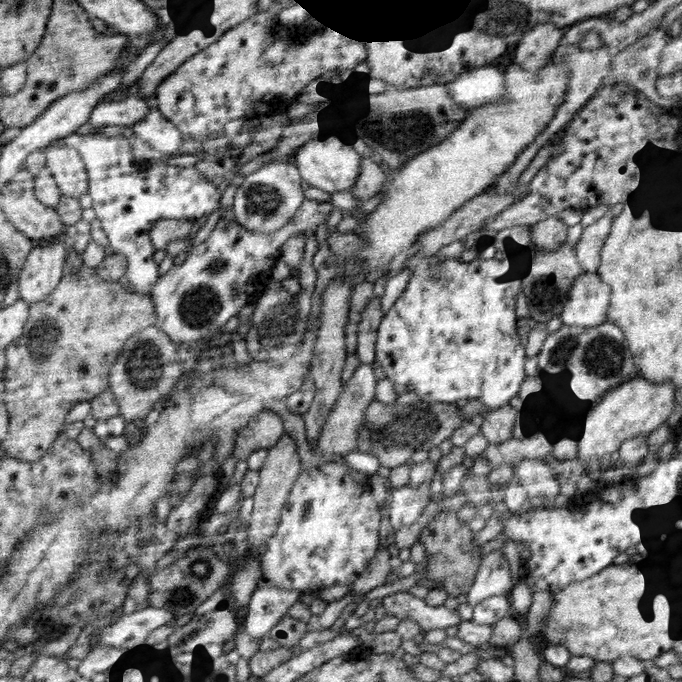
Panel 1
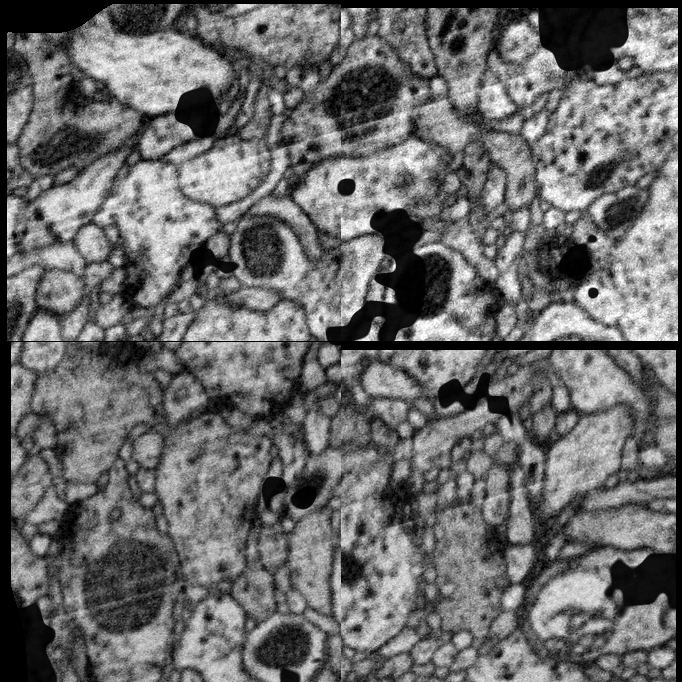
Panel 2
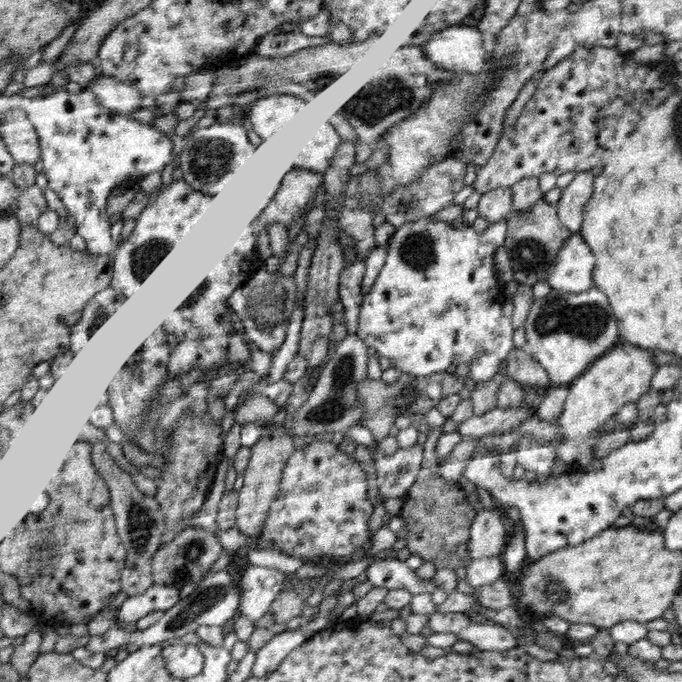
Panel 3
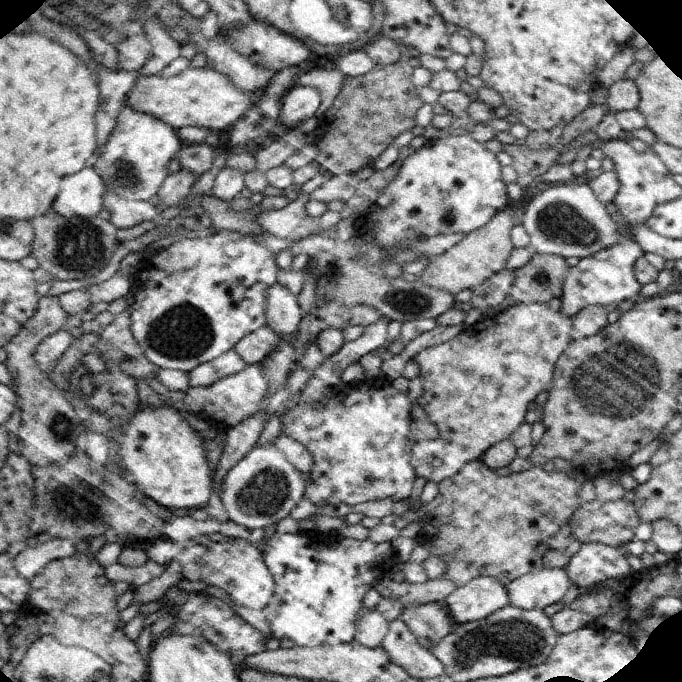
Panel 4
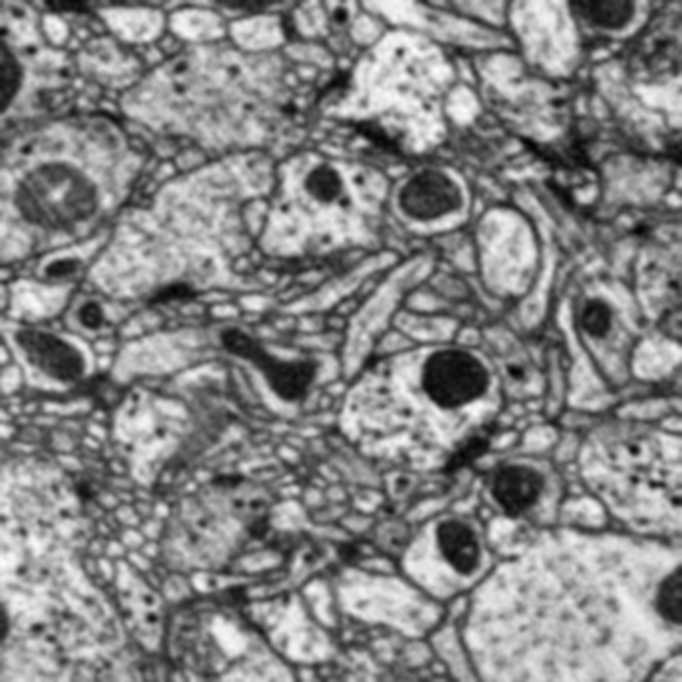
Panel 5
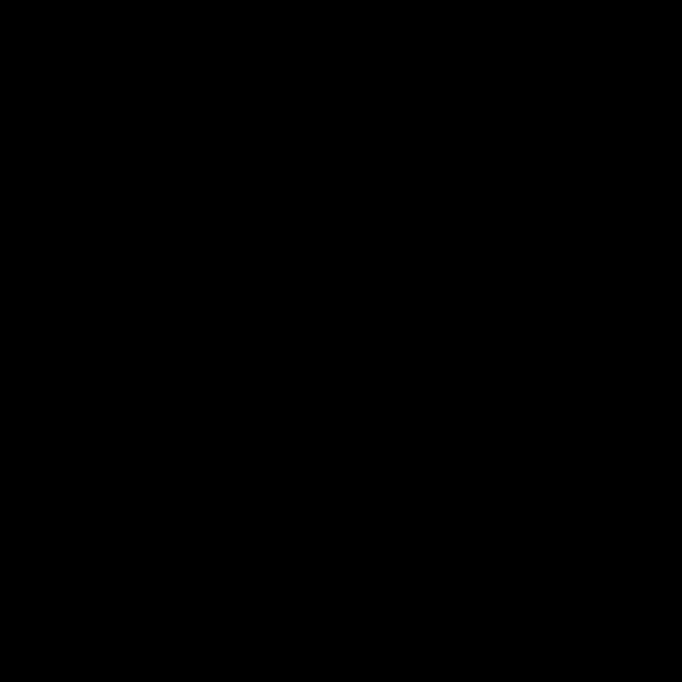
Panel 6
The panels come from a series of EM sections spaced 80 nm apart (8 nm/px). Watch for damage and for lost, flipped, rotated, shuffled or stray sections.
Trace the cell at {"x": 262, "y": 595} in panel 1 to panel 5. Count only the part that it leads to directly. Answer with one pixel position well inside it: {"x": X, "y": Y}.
{"x": 80, "y": 404}

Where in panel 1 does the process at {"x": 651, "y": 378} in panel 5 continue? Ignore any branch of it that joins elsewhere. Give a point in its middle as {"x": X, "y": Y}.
{"x": 483, "y": 86}

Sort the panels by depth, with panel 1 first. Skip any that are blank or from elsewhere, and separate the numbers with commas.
1, 3, 5, 4, 2

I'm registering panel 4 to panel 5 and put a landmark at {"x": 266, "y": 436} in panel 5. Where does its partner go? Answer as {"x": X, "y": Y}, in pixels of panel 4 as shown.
{"x": 343, "y": 219}

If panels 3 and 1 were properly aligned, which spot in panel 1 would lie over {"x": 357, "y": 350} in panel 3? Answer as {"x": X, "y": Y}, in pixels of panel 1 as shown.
{"x": 370, "y": 375}

